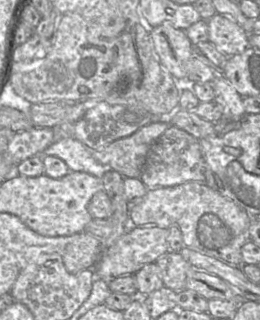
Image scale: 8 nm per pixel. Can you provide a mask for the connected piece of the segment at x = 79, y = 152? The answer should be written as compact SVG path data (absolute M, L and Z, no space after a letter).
M71 137L59 138L44 151L44 155L63 160L70 171L85 172L99 179L108 170L108 167L93 157L90 149Z

